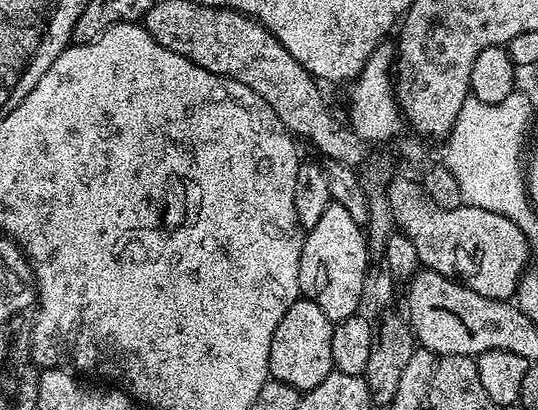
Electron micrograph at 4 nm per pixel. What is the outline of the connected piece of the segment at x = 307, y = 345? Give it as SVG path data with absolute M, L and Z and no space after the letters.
M298 299L295 303L291 303L291 307L287 307L287 315L283 315L283 319L279 319L279 327L275 327L275 335L271 335L271 355L269 356L269 375L272 380L282 381L291 387L302 391L308 391L319 387L319 383L323 383L323 379L327 379L327 375L334 372L333 360L331 359L331 335L333 334L334 322L327 319L327 315L323 315L323 311L319 311L319 307L315 307L315 303L304 299Z

